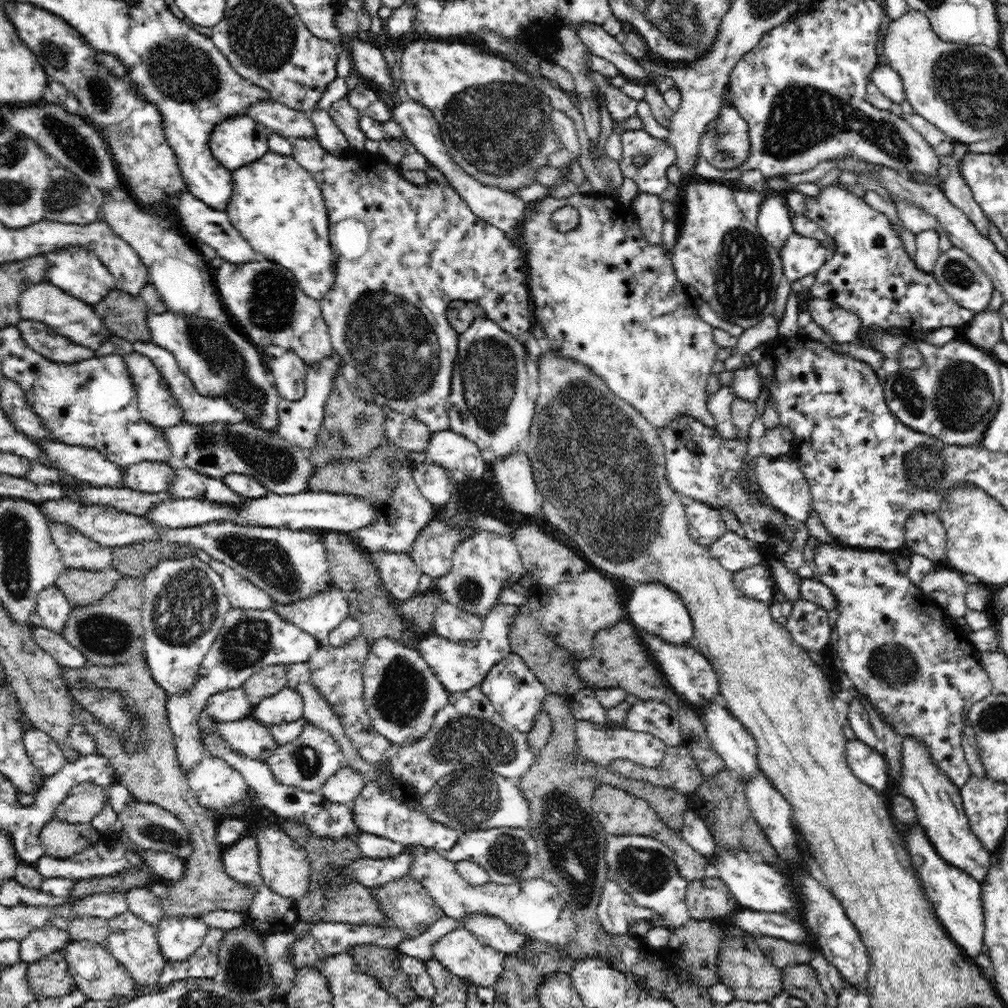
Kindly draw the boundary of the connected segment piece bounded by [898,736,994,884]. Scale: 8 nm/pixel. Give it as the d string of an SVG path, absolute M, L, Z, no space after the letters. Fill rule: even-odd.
M904 736L901 756L901 778L898 790L907 796L914 805L917 814L917 824L928 833L928 840L938 849L939 855L948 864L962 868L970 876L974 876L980 884L988 876L989 868L994 861L994 854L987 851L979 841L979 837L972 832L967 813L963 809L963 800L959 788L941 772L938 764L931 759L930 748L924 740L916 736Z

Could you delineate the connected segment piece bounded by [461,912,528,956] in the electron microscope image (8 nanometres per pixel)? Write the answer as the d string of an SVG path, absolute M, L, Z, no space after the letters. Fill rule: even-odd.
M470 912L461 924L484 944L499 950L505 956L520 953L528 939L510 928L498 915Z

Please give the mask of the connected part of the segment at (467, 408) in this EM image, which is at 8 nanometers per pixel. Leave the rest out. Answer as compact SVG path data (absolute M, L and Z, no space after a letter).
M476 317L463 333L459 333L457 346L451 391L447 400L451 428L476 443L481 451L492 450L495 460L524 450L527 446L526 433L530 430L536 407L527 394L528 375L524 364L528 364L528 348L524 348L514 335L502 330L488 317Z

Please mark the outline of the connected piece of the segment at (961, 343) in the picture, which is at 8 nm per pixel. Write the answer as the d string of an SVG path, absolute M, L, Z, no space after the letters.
M958 336L948 344L936 347L928 343L920 345L924 365L916 369L898 369L889 374L883 384L884 400L888 408L908 428L936 437L948 445L958 447L982 447L988 423L997 413L1002 396L1002 381L999 361L993 354L972 345L967 339Z

